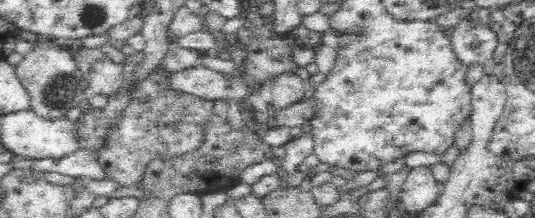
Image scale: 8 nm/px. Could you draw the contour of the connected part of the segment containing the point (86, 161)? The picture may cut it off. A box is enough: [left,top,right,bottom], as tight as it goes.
[29,149,104,179]

